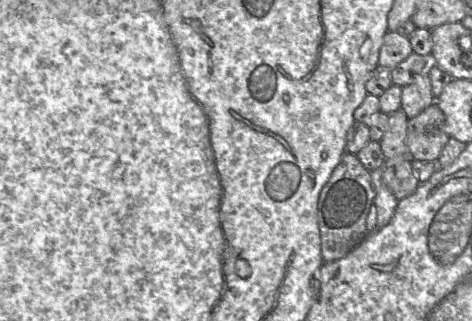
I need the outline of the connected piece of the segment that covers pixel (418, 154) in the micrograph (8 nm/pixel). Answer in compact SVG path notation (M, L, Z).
M434 102L420 114L408 120L407 156L412 160L437 162L449 138L450 137L445 132L444 113L436 102Z

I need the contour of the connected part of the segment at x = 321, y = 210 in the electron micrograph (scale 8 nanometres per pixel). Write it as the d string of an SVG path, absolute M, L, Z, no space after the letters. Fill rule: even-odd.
M346 152L318 198L318 227L324 263L345 257L365 240L368 235L367 216L374 198L375 190L370 172L355 154Z

